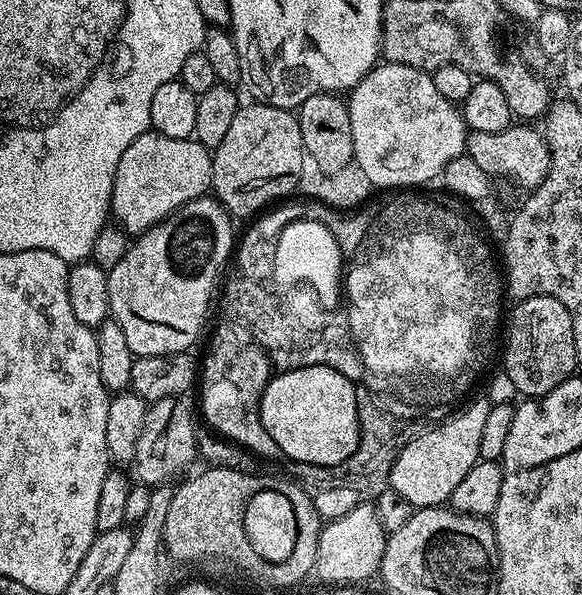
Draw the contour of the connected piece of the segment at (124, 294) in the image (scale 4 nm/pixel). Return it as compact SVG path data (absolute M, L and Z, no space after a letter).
M196 197L191 203L176 209L158 225L153 225L146 233L140 234L134 240L137 242L129 245L127 255L123 255L123 259L119 259L119 263L115 263L115 267L108 270L109 312L112 320L119 323L124 337L127 338L127 347L131 347L134 358L171 355L194 348L192 345L196 343L197 336L205 325L205 316L209 313L213 292L216 289L218 292L223 270L235 249L233 225L234 218L229 216L229 212L221 206L216 197Z

